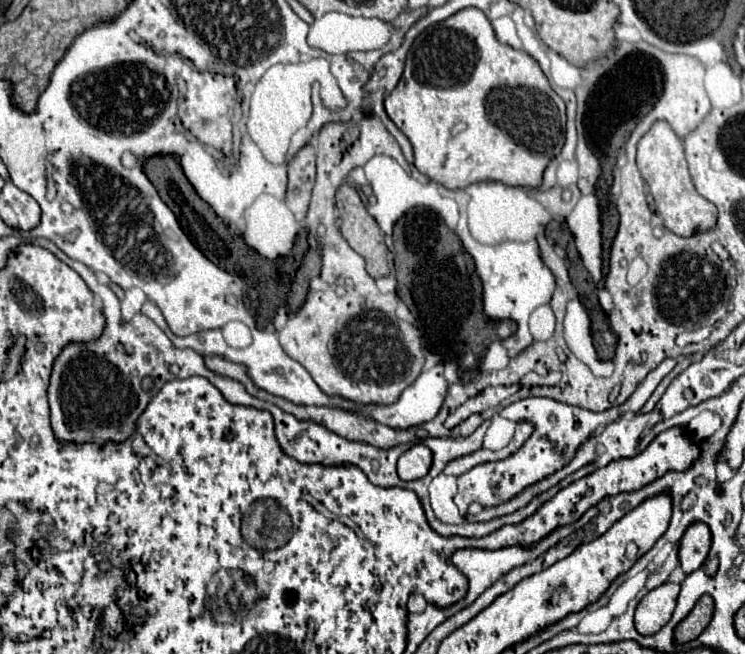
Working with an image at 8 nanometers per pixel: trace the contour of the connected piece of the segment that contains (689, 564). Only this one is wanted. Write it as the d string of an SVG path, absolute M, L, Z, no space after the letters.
M692 524L687 528L679 550L681 568L685 570L685 574L701 568L709 552L709 544L711 544L711 536L705 524Z

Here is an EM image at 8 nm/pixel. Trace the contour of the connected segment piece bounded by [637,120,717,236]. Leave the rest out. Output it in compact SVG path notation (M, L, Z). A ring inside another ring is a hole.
M655 122L649 132L637 142L637 168L649 186L665 228L679 236L691 236L695 232L711 230L715 226L717 208L695 190L685 162L683 142L667 122Z

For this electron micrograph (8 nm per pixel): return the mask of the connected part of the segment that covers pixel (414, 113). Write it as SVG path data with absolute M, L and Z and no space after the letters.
M479 8L459 10L415 38L399 84L385 98L385 110L413 144L417 170L445 188L467 188L481 180L537 188L545 166L561 152L565 142L563 100L553 92L529 54L513 50L495 38L491 22Z

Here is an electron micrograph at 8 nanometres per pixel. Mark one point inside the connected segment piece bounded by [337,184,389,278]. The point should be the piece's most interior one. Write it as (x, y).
(358, 226)

